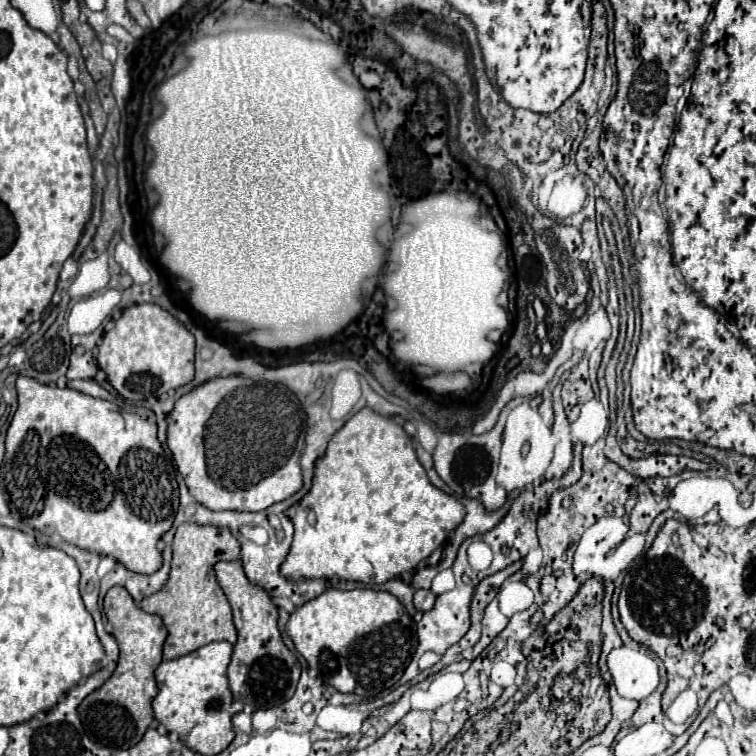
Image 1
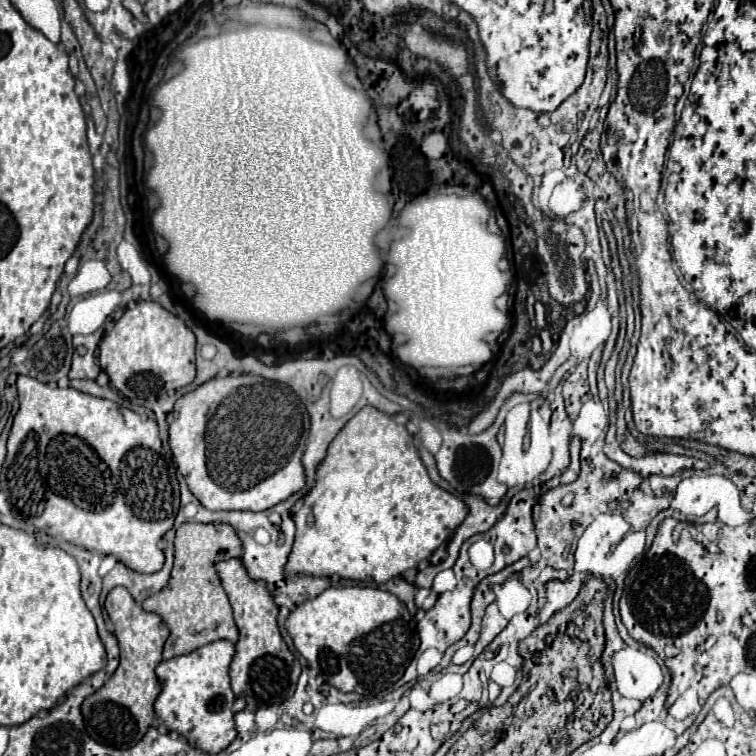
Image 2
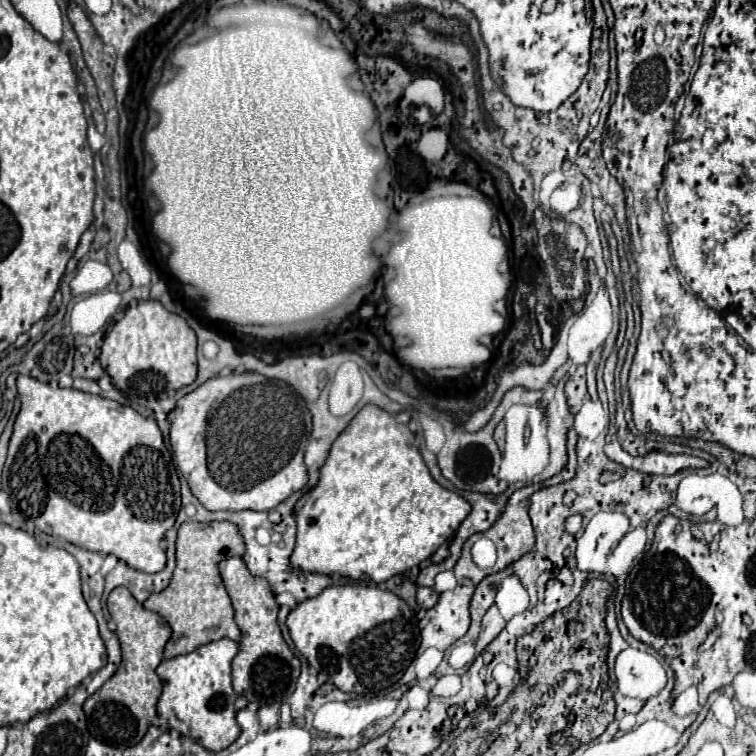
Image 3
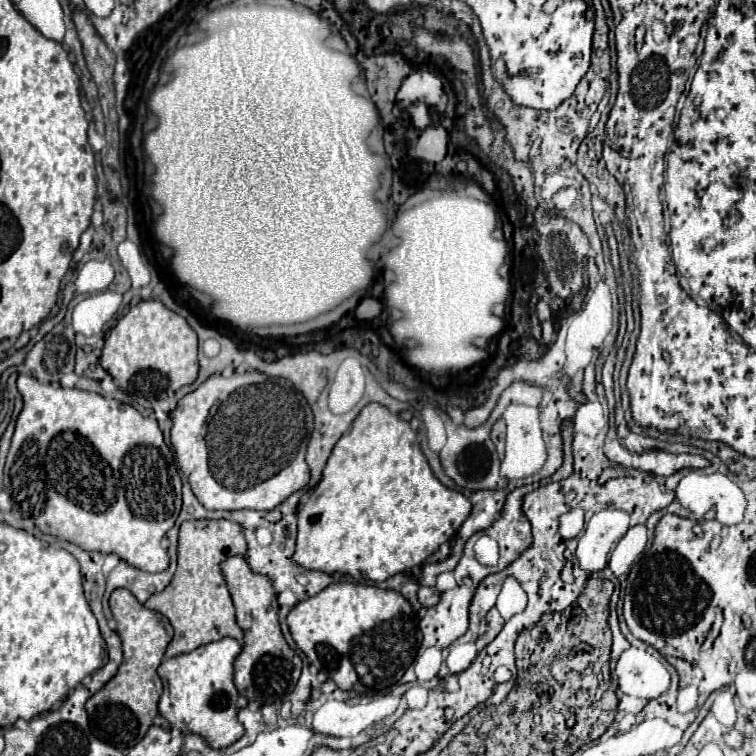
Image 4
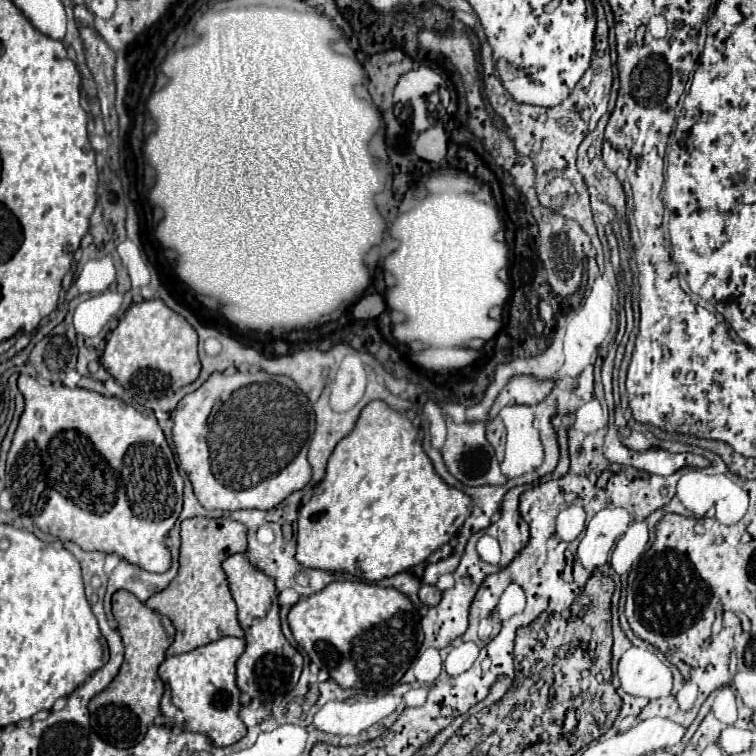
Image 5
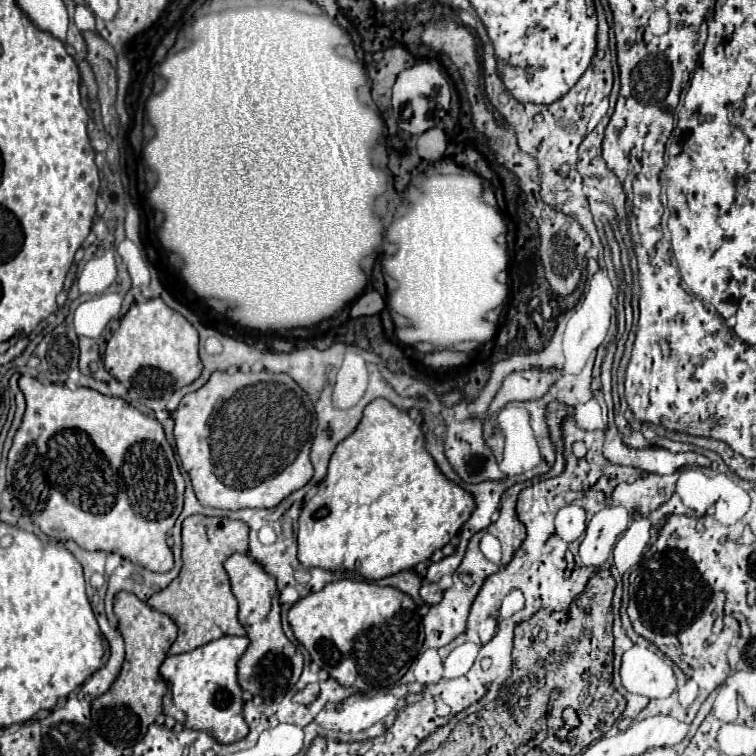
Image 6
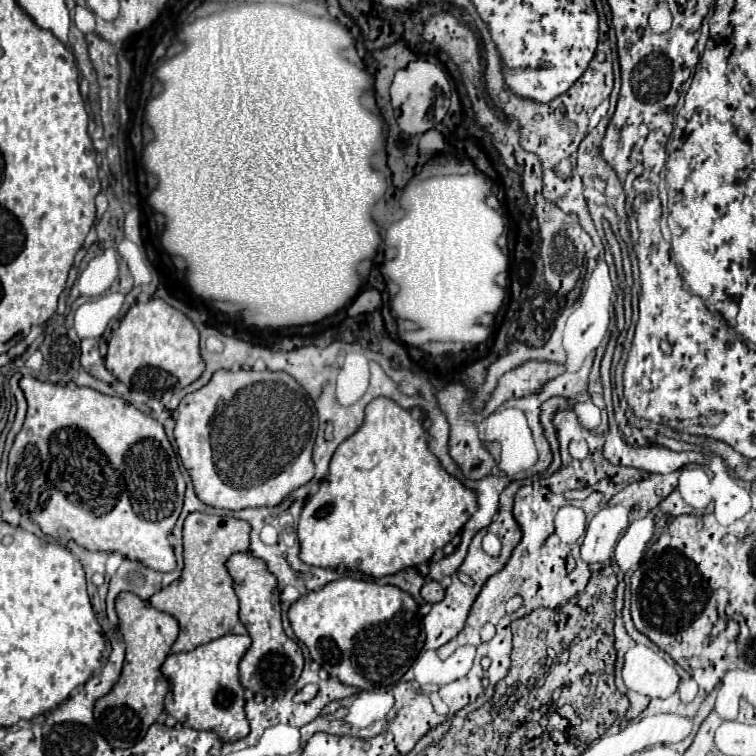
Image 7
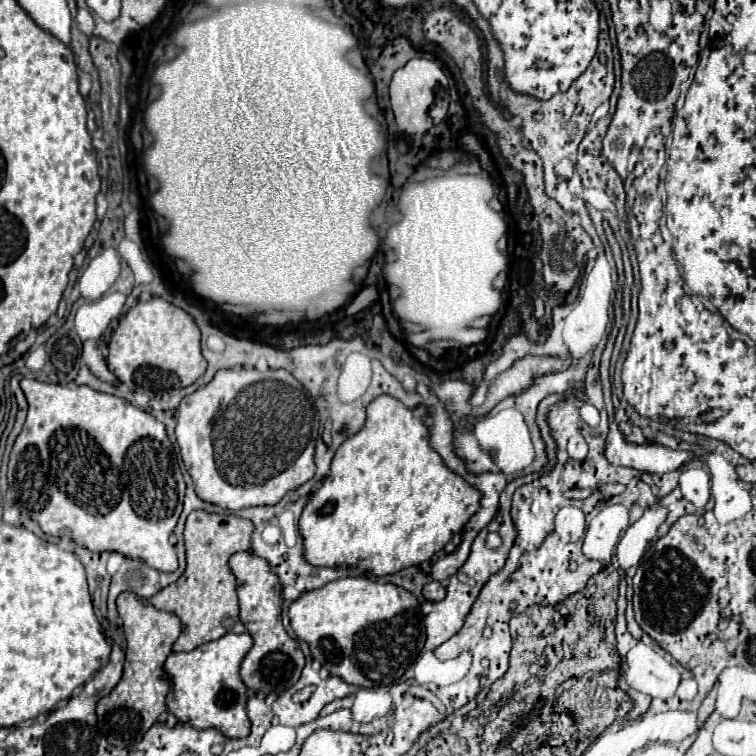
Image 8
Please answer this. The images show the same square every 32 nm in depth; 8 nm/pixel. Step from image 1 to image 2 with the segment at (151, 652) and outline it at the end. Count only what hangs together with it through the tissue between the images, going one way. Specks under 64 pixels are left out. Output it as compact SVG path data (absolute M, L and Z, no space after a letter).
M116 586L108 592L104 608L110 622L114 624L114 636L120 644L120 664L102 688L82 702L80 710L84 716L86 732L98 744L128 748L140 742L150 724L154 722L152 704L160 694L160 682L154 670L162 662L162 646L170 632L164 620L158 614L144 612L144 608L132 600L130 592L124 586Z

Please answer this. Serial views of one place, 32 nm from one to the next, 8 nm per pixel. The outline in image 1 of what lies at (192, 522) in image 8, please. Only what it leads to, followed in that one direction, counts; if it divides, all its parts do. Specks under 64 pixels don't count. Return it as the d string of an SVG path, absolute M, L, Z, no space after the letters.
M194 522L178 526L172 544L170 578L162 590L140 602L140 608L148 614L160 616L168 630L168 638L162 648L164 660L186 656L198 650L200 646L206 646L216 640L226 640L230 644L236 644L232 610L228 598L224 596L222 588L216 582L214 564L220 560L238 560L238 558L240 558L240 544L228 528L200 526Z

